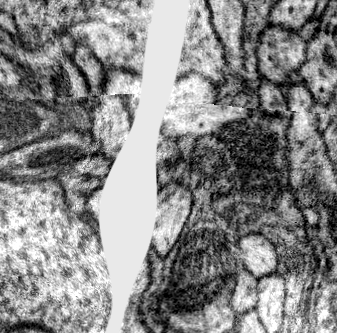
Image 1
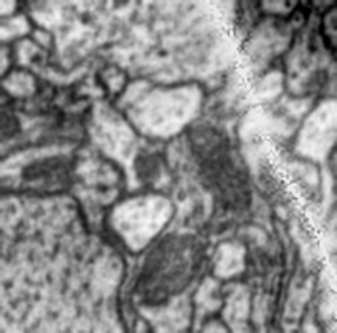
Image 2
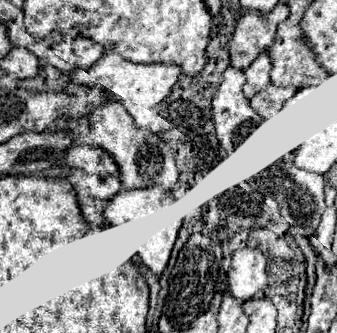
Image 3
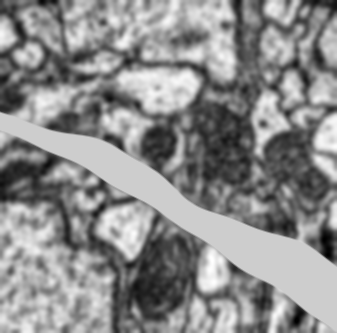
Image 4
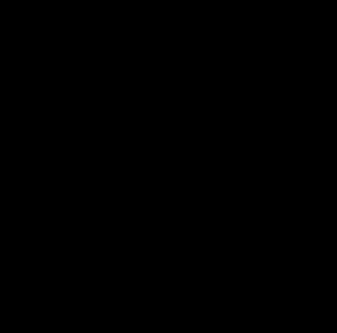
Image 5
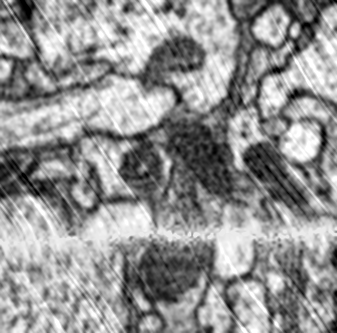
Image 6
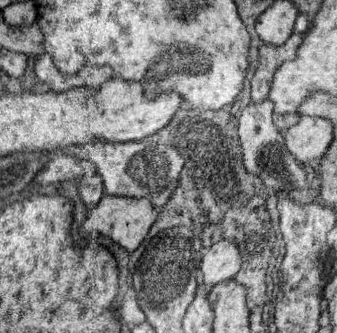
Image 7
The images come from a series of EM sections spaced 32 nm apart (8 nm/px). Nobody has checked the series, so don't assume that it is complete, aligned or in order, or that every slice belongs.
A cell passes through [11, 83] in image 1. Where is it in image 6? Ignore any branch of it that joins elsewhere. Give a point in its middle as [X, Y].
[0, 70]

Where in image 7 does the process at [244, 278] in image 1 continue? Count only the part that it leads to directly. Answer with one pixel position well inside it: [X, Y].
[198, 321]

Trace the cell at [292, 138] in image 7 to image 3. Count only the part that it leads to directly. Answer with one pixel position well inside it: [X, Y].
[321, 147]

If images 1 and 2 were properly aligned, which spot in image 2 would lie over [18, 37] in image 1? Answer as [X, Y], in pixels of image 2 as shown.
[55, 56]

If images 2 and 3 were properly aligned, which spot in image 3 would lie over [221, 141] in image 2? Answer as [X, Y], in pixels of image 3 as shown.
[198, 113]

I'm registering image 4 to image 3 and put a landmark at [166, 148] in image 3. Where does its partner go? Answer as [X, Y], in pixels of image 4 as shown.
[175, 132]

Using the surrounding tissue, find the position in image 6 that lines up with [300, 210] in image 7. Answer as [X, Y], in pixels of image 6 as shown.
[301, 213]

